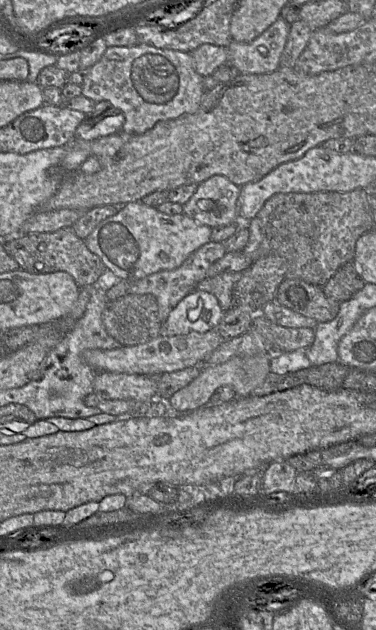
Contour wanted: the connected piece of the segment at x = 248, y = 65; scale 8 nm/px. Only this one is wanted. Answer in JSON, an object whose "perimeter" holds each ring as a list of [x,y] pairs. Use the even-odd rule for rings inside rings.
{"perimeter":[[[279,17],[251,42],[233,41],[227,47],[228,60],[241,74],[264,74],[280,67],[280,57],[286,45],[290,25]]]}

